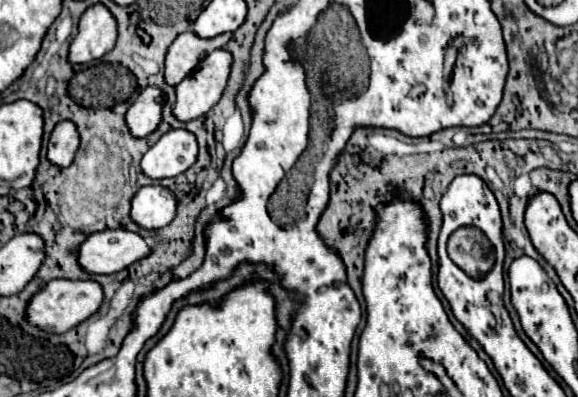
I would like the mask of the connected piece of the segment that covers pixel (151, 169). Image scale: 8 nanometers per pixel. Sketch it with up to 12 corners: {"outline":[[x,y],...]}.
{"outline":[[167,131],[141,159],[151,179],[175,177],[197,159],[195,135]]}

